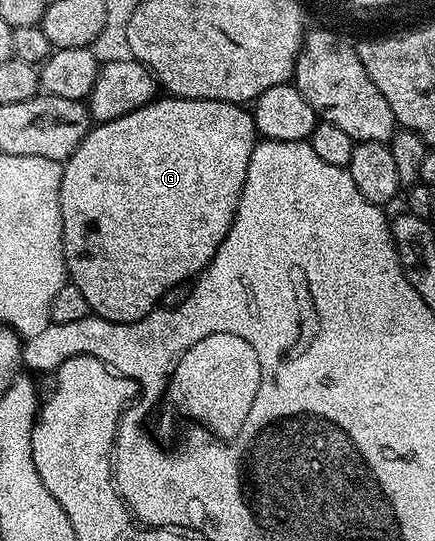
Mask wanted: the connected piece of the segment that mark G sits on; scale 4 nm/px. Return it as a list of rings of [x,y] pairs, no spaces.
[[[168,95],[167,100],[156,98],[150,104],[141,106],[137,110],[133,110],[129,114],[125,114],[121,118],[113,118],[113,122],[105,122],[104,124],[95,124],[91,131],[79,145],[77,150],[63,164],[63,177],[61,178],[61,190],[59,191],[59,205],[61,206],[61,222],[63,223],[63,253],[65,254],[65,262],[67,263],[67,275],[70,283],[77,286],[77,290],[81,290],[81,294],[85,294],[85,302],[89,302],[92,313],[101,318],[105,318],[109,322],[121,322],[128,324],[129,322],[137,322],[141,318],[145,318],[151,312],[154,312],[157,305],[162,301],[165,290],[169,290],[169,286],[177,286],[177,282],[182,280],[190,281],[192,278],[198,277],[199,273],[206,268],[210,260],[215,256],[215,251],[221,246],[221,242],[225,238],[225,234],[229,234],[229,230],[233,226],[233,218],[237,214],[237,206],[241,202],[241,190],[245,186],[245,174],[249,170],[249,158],[253,154],[257,143],[257,133],[255,131],[255,117],[250,111],[247,112],[246,107],[240,106],[238,103],[216,98],[213,100],[186,100],[180,96]]]

